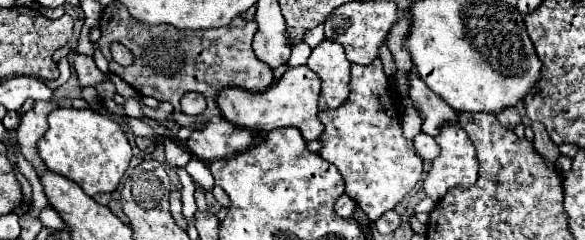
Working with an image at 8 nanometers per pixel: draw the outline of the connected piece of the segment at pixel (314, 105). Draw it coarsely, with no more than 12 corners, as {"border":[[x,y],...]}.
{"border":[[304,67],[262,93],[218,93],[218,109],[238,127],[300,129],[318,141],[320,79]]}

